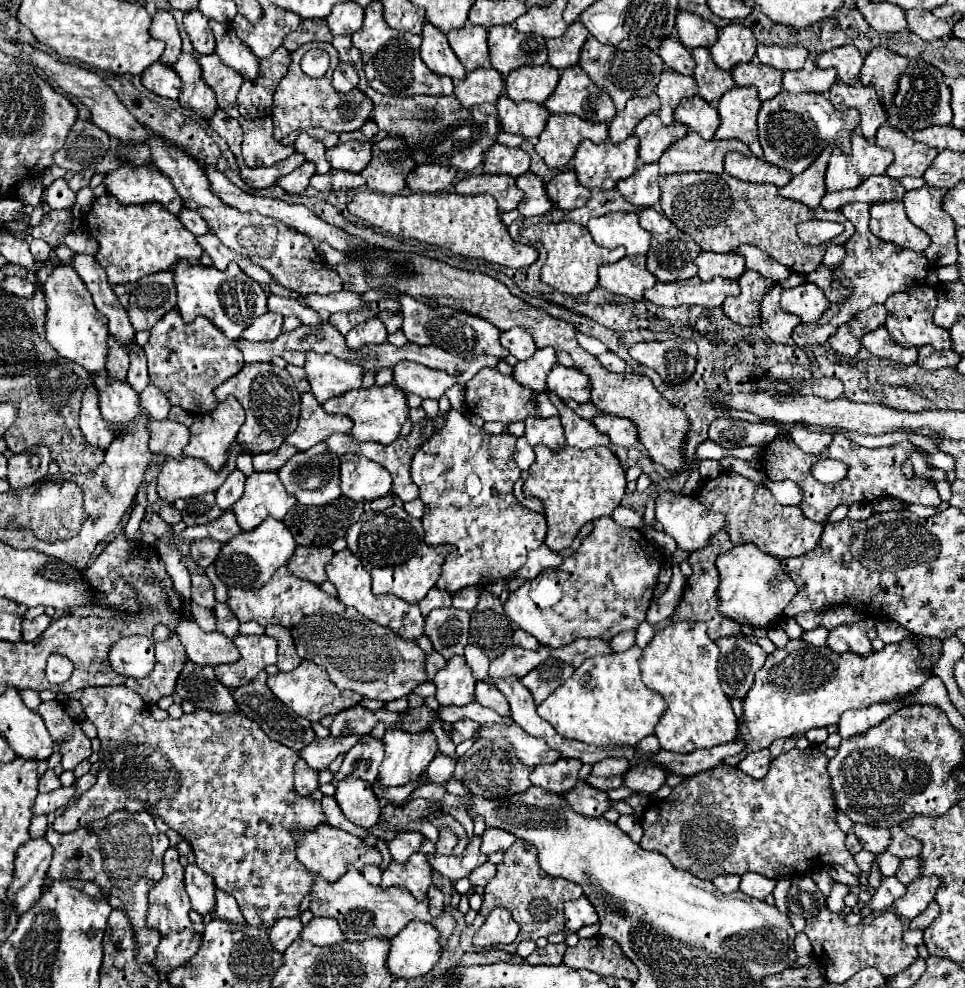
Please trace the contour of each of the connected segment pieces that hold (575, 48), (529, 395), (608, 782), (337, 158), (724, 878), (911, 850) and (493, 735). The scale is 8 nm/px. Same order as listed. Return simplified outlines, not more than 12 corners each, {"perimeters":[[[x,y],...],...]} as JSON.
{"perimeters":[[[572,23],[546,41],[548,63],[558,71],[578,65],[588,29]],[[490,367],[466,383],[466,407],[484,421],[536,415],[534,391]],[[590,775],[586,781],[602,791],[622,787],[622,779],[600,779]],[[348,141],[326,151],[334,169],[360,173],[370,143]],[[718,875],[714,881],[718,891],[738,891],[740,875]],[[890,827],[888,853],[904,859],[920,853],[920,843],[900,827]],[[516,723],[482,725],[476,737],[456,745],[464,755],[478,739],[504,737],[516,757],[536,767],[560,759],[544,739],[528,735]]]}

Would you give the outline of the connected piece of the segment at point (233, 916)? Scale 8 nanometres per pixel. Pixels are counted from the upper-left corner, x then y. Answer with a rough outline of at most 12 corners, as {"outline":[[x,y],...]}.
{"outline":[[216,889],[216,917],[244,923],[232,895]]}

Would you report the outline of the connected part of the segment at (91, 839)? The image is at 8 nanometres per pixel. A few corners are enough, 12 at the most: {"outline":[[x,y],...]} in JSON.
{"outline":[[116,811],[60,835],[48,883],[92,879],[124,909],[138,961],[160,933],[146,927],[168,837],[150,813]]}

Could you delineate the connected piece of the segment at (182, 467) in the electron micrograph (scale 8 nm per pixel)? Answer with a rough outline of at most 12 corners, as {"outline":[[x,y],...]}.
{"outline":[[232,443],[228,463],[210,471],[204,461],[166,459],[156,479],[164,501],[216,491],[244,451]]}

